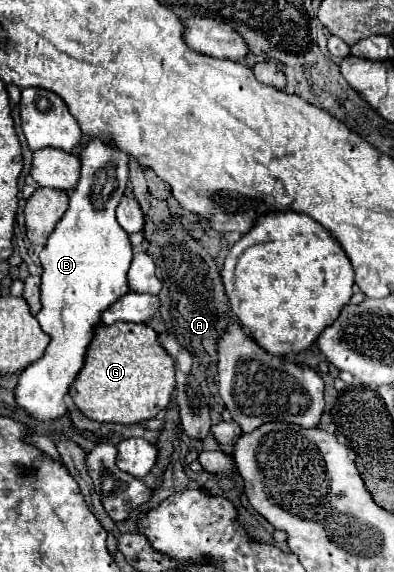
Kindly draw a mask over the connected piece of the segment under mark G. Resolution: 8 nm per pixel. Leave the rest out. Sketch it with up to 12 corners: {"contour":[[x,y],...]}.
{"contour":[[98,325],[70,387],[100,423],[154,419],[176,389],[148,325]]}

